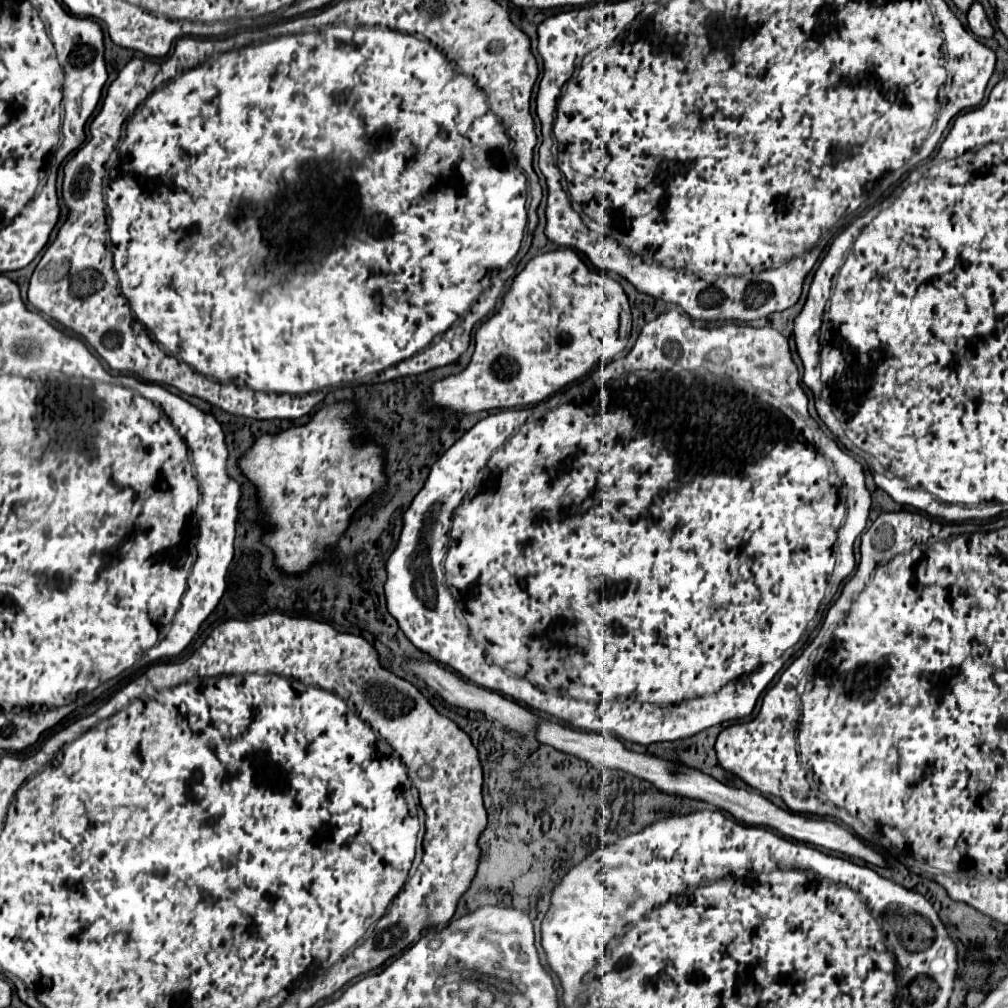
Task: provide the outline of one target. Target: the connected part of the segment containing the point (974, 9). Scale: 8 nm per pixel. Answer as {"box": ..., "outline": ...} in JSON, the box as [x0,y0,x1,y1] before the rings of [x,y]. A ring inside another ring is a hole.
{"box":[967,2,995,38],"outline":[[[977,2],[971,6],[971,10],[967,12],[967,22],[969,22],[969,28],[975,36],[981,36],[981,38],[993,38],[995,30],[993,26],[989,24],[987,16],[985,16],[985,10],[983,6]]]}

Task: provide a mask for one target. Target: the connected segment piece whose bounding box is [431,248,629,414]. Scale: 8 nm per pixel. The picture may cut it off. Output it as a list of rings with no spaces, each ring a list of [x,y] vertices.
[[[559,248],[535,256],[515,276],[511,288],[503,296],[501,308],[479,326],[475,334],[475,352],[469,366],[461,374],[447,376],[433,384],[431,404],[471,414],[543,402],[569,382],[579,380],[605,360],[615,358],[625,348],[627,332],[621,332],[623,312],[629,312],[629,300],[621,284],[607,272],[589,270],[572,248]]]

